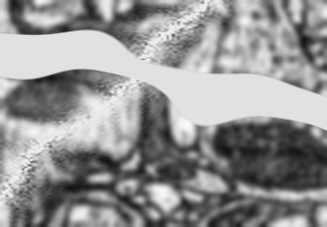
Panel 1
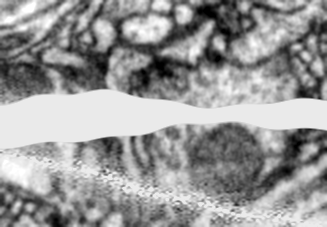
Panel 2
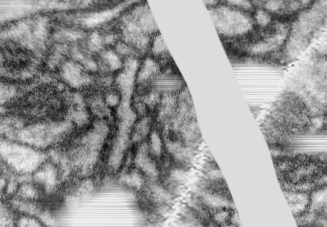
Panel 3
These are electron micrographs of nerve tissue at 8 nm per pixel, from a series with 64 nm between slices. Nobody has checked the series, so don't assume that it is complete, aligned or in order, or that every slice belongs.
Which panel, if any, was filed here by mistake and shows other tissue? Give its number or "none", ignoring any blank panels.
none

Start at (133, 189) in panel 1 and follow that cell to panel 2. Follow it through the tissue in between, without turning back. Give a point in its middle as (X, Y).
(184, 14)

